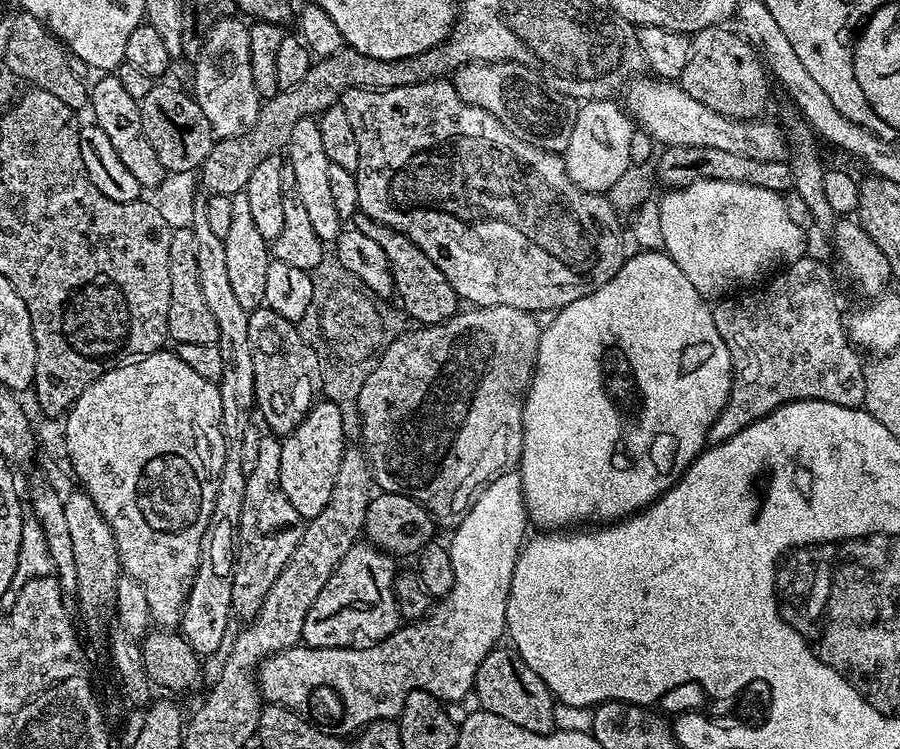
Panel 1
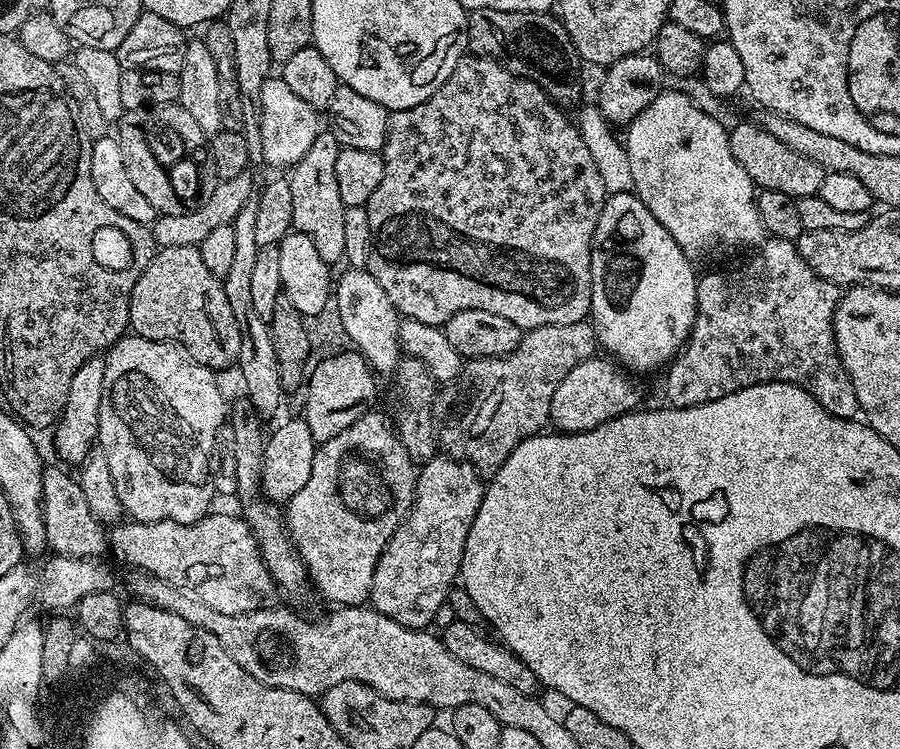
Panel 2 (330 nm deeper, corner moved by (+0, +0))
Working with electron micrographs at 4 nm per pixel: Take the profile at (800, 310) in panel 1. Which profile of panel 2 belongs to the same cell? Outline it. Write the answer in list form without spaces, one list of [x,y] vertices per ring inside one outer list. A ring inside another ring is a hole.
[[[774,236],[765,239],[753,252],[756,253],[733,272],[708,272],[697,279],[692,333],[663,373],[664,396],[668,399],[665,401],[673,408],[702,406],[726,398],[726,394],[734,394],[746,386],[786,382],[809,392],[830,414],[853,419],[860,412],[860,403],[840,361],[832,329],[841,289],[814,274],[814,270],[806,266],[802,254],[798,254],[793,241]]]

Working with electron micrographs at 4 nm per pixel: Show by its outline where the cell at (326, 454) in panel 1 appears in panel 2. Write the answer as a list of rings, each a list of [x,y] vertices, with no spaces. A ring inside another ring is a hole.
[[[355,350],[334,354],[334,358],[315,361],[314,367],[306,377],[304,412],[302,418],[310,426],[310,434],[318,442],[342,434],[346,426],[354,426],[358,418],[373,411],[376,400],[376,380],[368,361]]]

